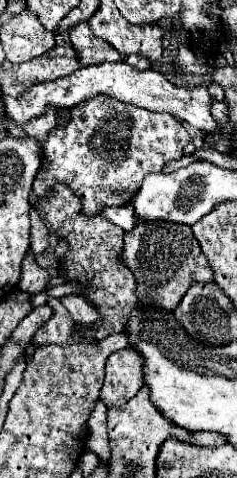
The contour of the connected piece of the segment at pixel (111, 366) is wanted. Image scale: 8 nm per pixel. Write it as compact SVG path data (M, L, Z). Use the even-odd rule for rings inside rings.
M125 348L121 352L113 352L105 366L105 384L101 388L99 400L107 408L125 406L143 386L143 360L133 352L133 348Z

